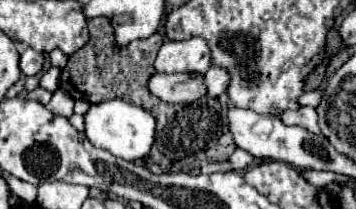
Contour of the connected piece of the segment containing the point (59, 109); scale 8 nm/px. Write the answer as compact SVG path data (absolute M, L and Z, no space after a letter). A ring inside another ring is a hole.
M57 89L57 91L53 93L53 97L51 97L51 101L49 101L47 107L49 107L55 115L63 115L63 117L73 115L73 99L71 99L65 91L61 91L61 89Z

